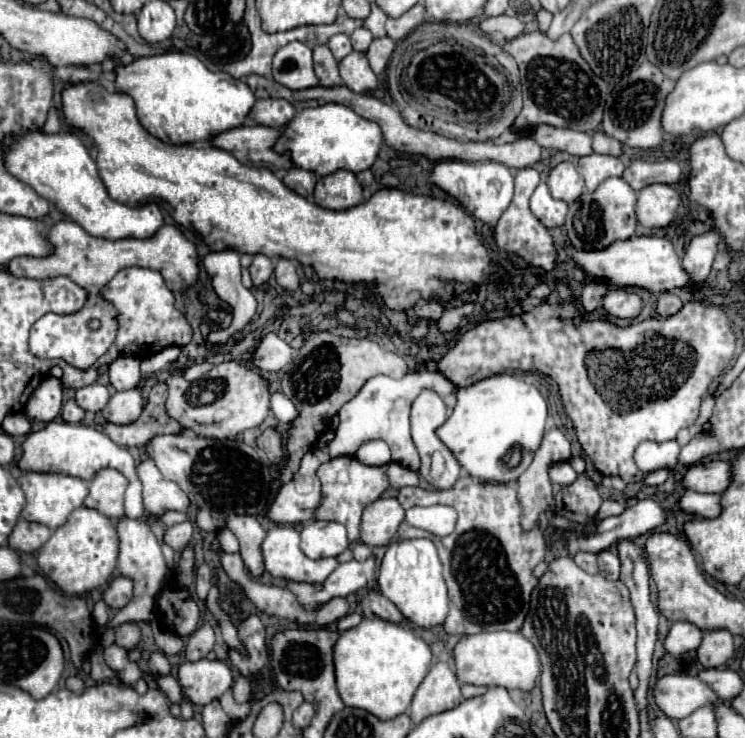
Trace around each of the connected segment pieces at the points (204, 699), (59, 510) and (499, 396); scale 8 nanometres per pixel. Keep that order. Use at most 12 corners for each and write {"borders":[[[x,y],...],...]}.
{"borders":[[[223,659],[185,661],[179,683],[195,705],[221,699],[233,685]],[[21,473],[21,517],[61,527],[87,485],[57,473]],[[505,373],[457,391],[437,429],[469,475],[517,479],[547,401]]]}

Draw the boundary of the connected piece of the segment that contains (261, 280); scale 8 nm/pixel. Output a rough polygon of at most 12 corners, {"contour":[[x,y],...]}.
{"contour":[[255,255],[249,267],[253,287],[261,287],[273,275],[273,261]]}

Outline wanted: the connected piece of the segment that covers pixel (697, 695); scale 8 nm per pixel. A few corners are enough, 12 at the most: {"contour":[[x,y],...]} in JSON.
{"contour":[[663,675],[653,699],[683,719],[717,695],[697,677]]}

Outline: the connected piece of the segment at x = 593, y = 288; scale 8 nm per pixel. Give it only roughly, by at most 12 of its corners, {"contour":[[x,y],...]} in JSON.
{"contour":[[591,281],[583,287],[581,307],[591,313],[607,293],[607,283]]}

